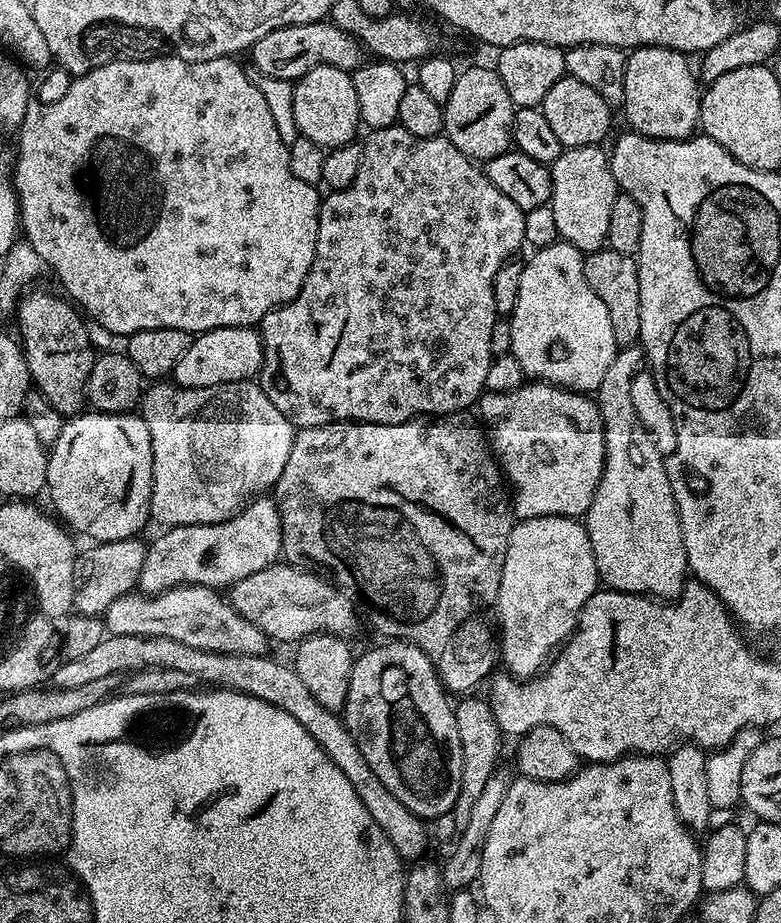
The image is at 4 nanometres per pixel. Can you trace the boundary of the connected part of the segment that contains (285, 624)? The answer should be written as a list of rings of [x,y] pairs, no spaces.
[[[277,562],[271,564],[269,568],[258,570],[258,574],[250,574],[250,578],[242,578],[236,584],[231,585],[230,603],[246,622],[250,622],[262,630],[269,641],[292,640],[299,642],[305,636],[318,636],[327,634],[341,638],[351,637],[351,632],[356,628],[356,612],[352,609],[352,604],[335,588],[332,584],[327,584],[323,575],[312,570],[294,568],[287,562]]]

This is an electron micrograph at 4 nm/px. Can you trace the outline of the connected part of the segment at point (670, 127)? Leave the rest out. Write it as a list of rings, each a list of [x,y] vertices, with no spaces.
[[[633,48],[624,61],[624,102],[622,113],[628,119],[627,127],[633,132],[659,140],[687,140],[697,131],[700,123],[701,85],[697,73],[688,65],[689,57],[669,48]]]

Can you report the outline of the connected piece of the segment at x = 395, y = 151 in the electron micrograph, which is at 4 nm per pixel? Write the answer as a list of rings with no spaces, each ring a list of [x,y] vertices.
[[[399,126],[378,128],[369,131],[367,135],[368,141],[363,141],[362,144],[362,162],[358,166],[358,174],[354,178],[352,185],[348,188],[329,191],[327,193],[329,196],[325,195],[321,199],[320,221],[318,222],[318,234],[316,235],[316,253],[314,254],[314,262],[306,274],[306,282],[302,282],[302,290],[289,304],[283,304],[281,308],[276,308],[273,312],[266,313],[258,325],[260,341],[264,347],[264,361],[260,366],[260,375],[258,377],[260,389],[264,391],[266,398],[270,398],[270,402],[274,402],[274,406],[278,406],[278,410],[282,410],[284,417],[297,429],[317,428],[323,424],[334,424],[337,422],[401,424],[407,420],[430,416],[447,416],[450,412],[462,412],[471,409],[471,404],[473,407],[485,391],[486,370],[490,370],[492,365],[493,354],[490,350],[490,330],[494,330],[494,326],[498,322],[498,315],[494,306],[492,279],[494,274],[498,274],[498,270],[506,261],[513,259],[517,255],[516,251],[522,248],[524,244],[525,212],[518,206],[514,206],[514,202],[510,202],[510,198],[506,198],[506,194],[502,194],[502,190],[498,190],[498,186],[494,186],[494,182],[490,182],[490,178],[484,173],[483,167],[477,161],[471,160],[466,154],[462,154],[462,150],[458,150],[458,146],[454,146],[454,142],[450,142],[447,136],[441,134],[431,136],[430,138],[418,138]]]

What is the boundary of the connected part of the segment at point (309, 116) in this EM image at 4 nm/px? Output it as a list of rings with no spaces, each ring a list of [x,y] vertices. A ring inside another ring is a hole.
[[[317,66],[295,81],[294,122],[299,135],[310,138],[310,142],[325,150],[353,143],[357,139],[356,131],[361,131],[362,125],[351,75],[334,66]]]

